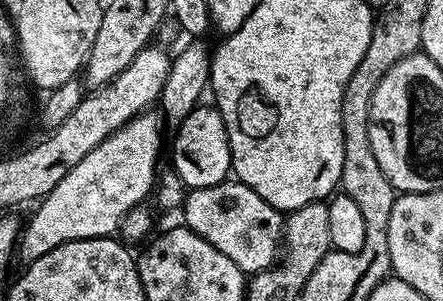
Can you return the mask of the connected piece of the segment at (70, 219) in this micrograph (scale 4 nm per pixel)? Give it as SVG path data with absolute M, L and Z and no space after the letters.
M149 109L90 149L90 153L54 185L51 193L39 200L37 207L40 208L33 213L32 220L23 224L18 240L19 258L21 255L24 261L37 259L66 241L115 236L126 215L143 204L157 186L156 166L164 143L160 123L161 116Z

